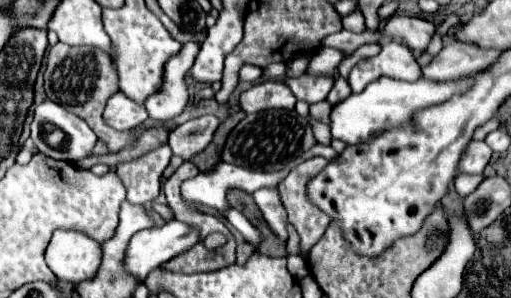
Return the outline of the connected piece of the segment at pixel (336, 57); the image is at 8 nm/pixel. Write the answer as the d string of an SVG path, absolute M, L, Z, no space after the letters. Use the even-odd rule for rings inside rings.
M323 47L311 57L307 73L309 75L329 75L329 77L333 77L333 73L335 73L337 65L341 63L341 59L343 59L341 51L331 49L331 47Z

